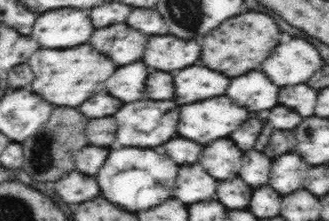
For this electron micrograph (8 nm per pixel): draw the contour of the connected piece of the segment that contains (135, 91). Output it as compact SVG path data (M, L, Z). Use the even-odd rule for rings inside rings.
M130 63L126 67L116 69L116 73L106 81L106 89L112 97L130 103L144 97L146 77L148 67L144 63Z

